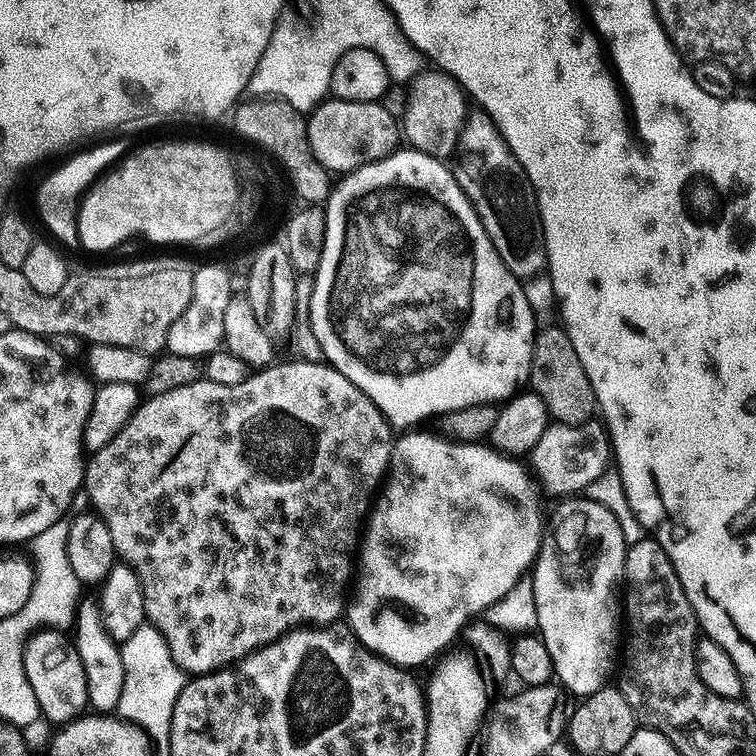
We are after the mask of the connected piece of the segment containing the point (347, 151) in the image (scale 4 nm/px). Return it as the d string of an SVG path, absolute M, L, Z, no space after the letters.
M325 98L307 113L308 145L323 168L332 174L347 174L354 169L381 160L397 151L402 140L402 128L383 103L346 102Z

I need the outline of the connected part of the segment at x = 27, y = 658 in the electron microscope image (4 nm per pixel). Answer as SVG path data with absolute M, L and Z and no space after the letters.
M44 626L33 631L24 644L24 669L30 690L34 690L34 698L38 698L41 717L45 721L48 719L53 726L70 723L89 707L86 670L82 666L82 658L75 643L64 636L67 635L63 631Z

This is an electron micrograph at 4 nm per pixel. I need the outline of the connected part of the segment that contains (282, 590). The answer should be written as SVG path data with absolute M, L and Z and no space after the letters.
M288 360L285 364L273 362L267 368L248 374L237 385L219 385L218 382L201 378L190 382L190 386L166 390L166 394L149 395L136 407L136 413L126 422L126 426L122 426L122 430L118 430L118 434L114 434L114 438L102 446L102 450L91 453L87 461L83 491L88 491L93 504L91 507L106 522L110 538L114 538L117 557L131 564L143 578L147 623L164 635L174 662L185 673L218 672L235 665L252 652L275 643L288 633L305 626L332 626L339 616L341 619L345 615L344 595L347 592L349 595L349 585L354 580L354 565L362 544L365 517L369 515L374 497L390 471L394 429L378 406L374 406L372 399L362 394L362 390L358 390L358 386L354 386L346 374L327 362L317 360Z

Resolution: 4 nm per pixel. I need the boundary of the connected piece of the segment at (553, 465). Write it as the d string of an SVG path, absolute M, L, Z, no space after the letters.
M596 418L581 424L552 422L532 448L530 459L536 466L534 472L542 481L543 491L568 498L573 494L583 493L590 486L590 482L594 482L594 478L609 471L614 460L612 439L608 436L608 429Z

